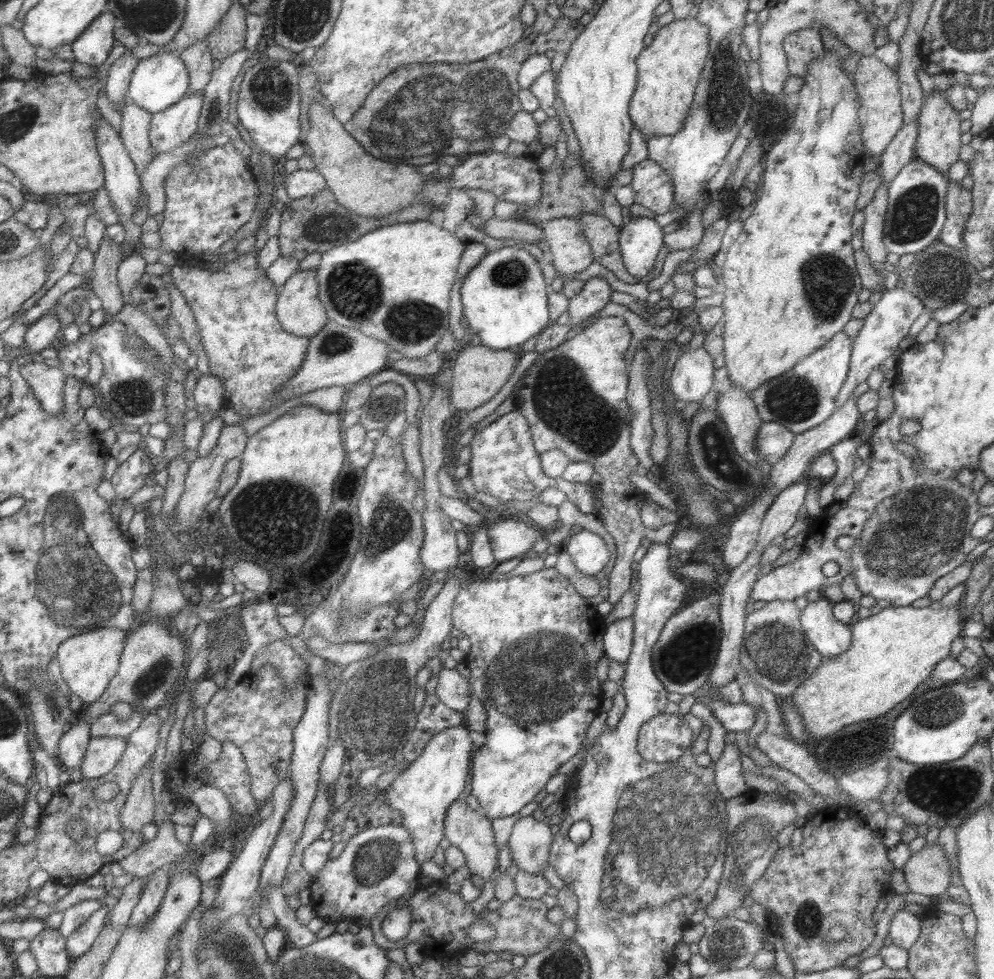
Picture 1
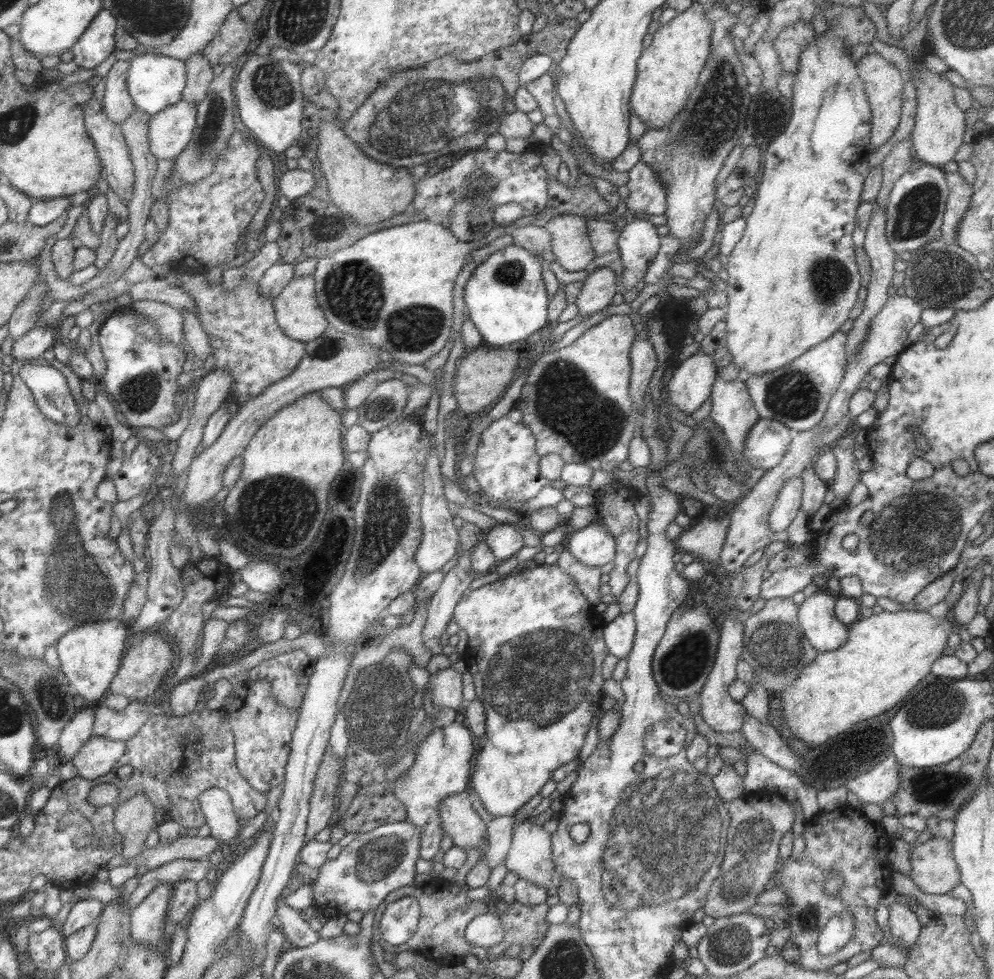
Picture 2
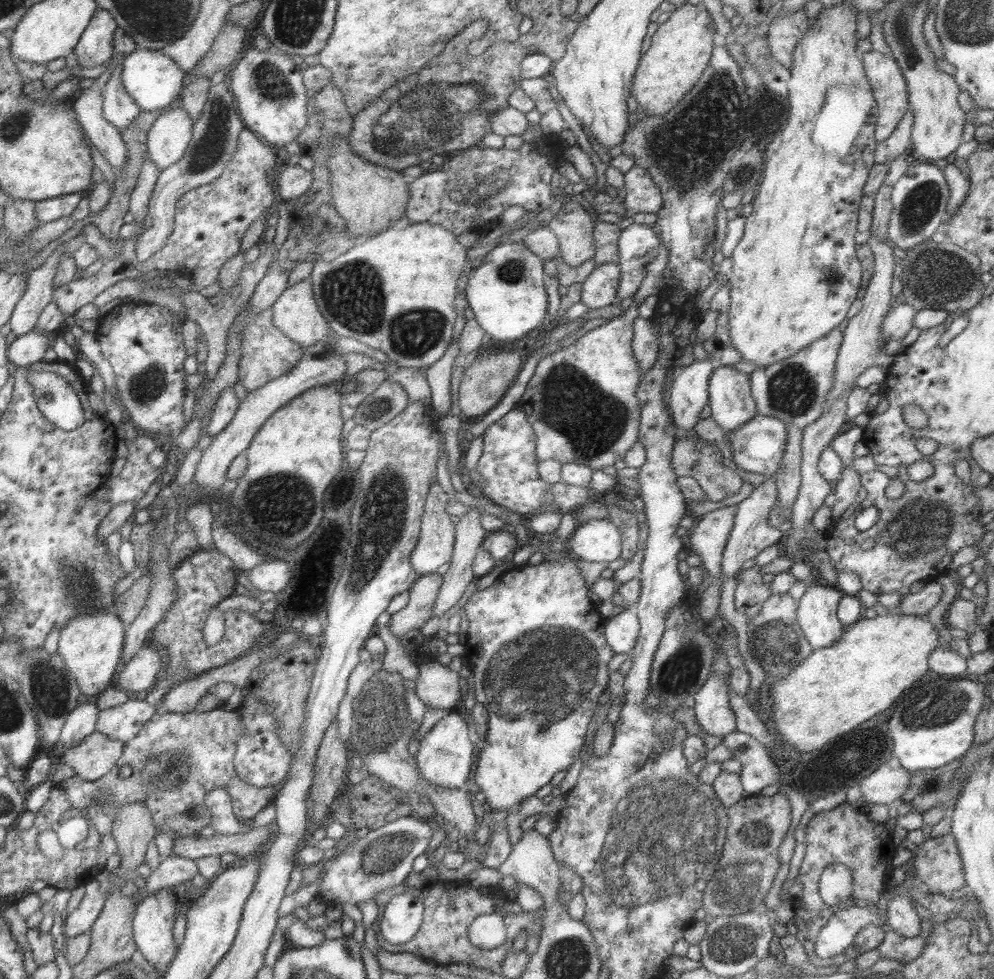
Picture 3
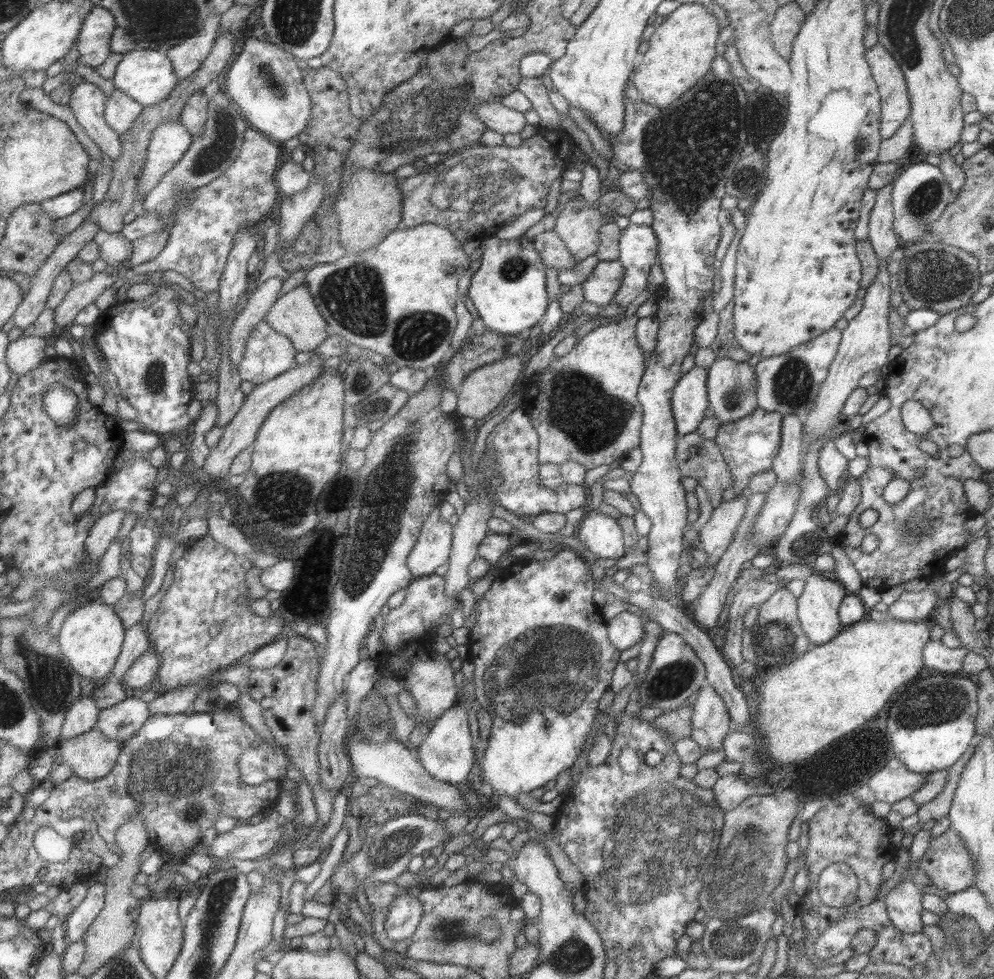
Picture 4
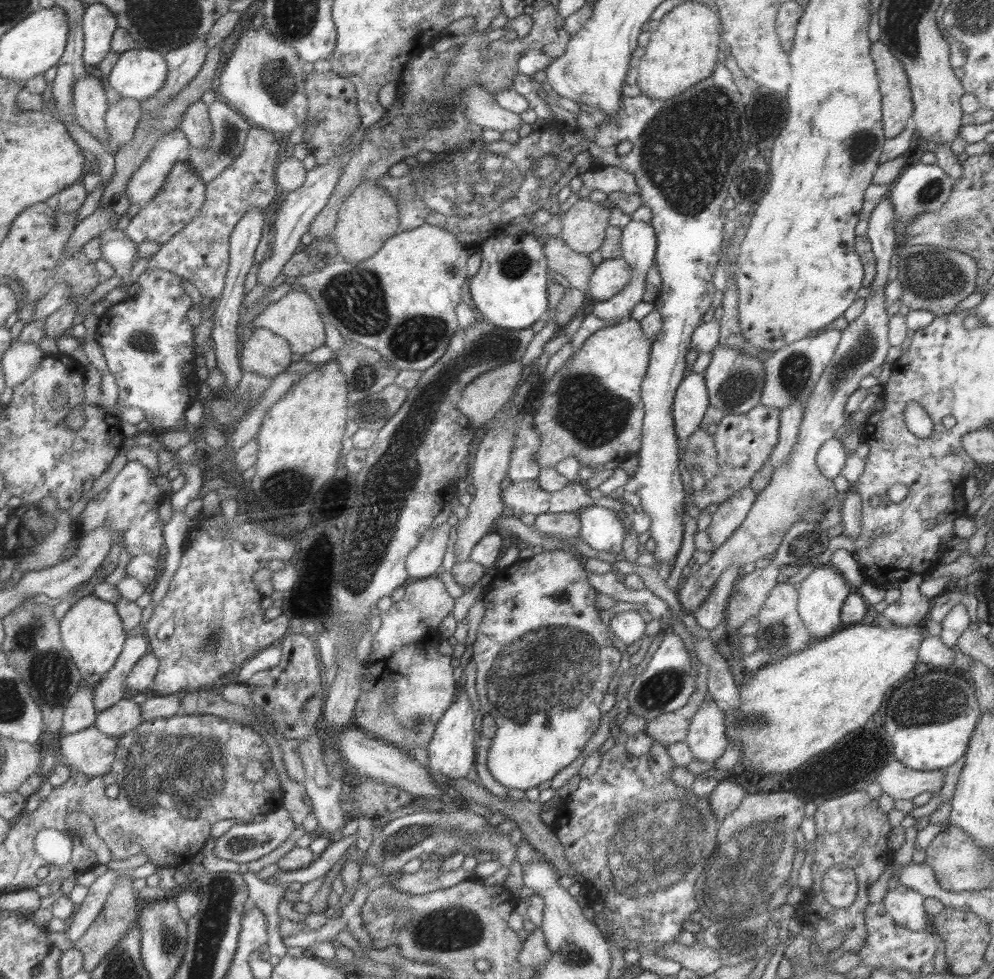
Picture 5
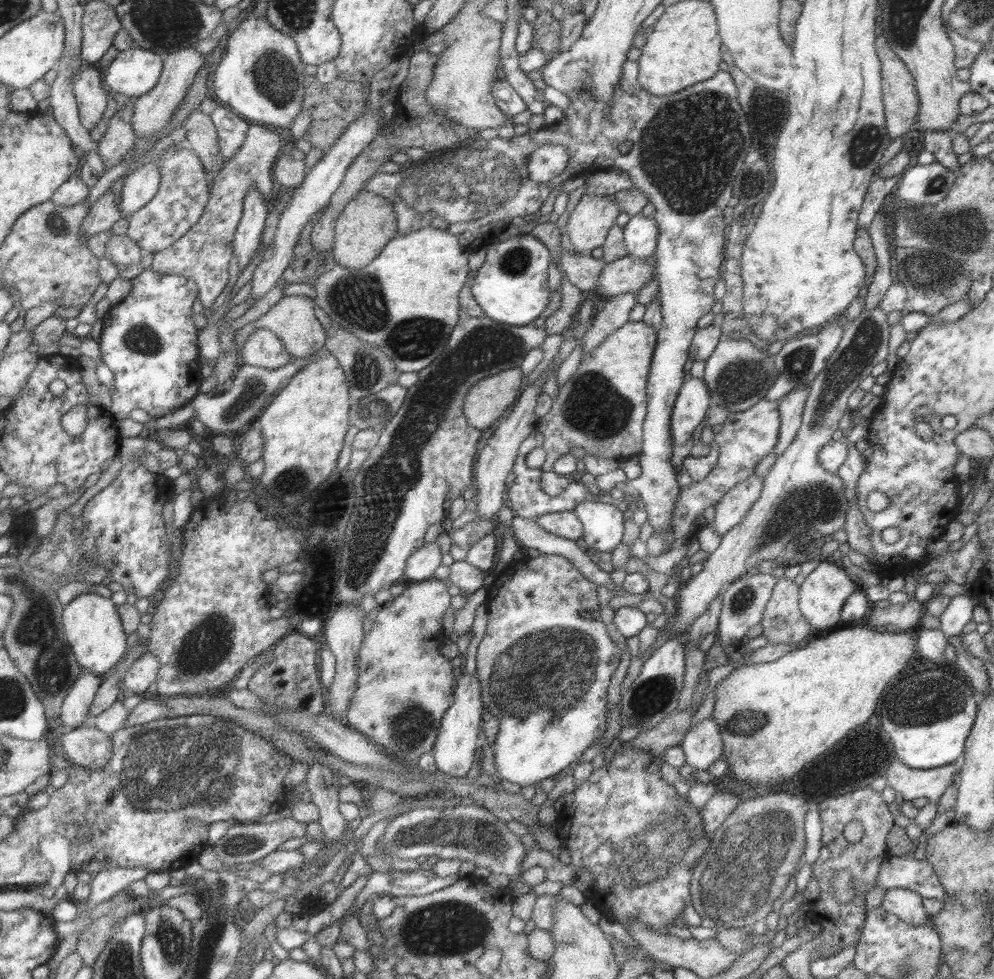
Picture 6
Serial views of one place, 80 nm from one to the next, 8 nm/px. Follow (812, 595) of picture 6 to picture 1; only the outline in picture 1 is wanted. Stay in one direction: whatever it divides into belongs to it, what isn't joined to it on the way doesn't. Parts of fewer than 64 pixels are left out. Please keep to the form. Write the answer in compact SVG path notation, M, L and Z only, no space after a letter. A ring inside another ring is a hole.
M824 596L800 610L799 621L805 637L823 659L840 655L851 642L849 626L832 616L832 603Z

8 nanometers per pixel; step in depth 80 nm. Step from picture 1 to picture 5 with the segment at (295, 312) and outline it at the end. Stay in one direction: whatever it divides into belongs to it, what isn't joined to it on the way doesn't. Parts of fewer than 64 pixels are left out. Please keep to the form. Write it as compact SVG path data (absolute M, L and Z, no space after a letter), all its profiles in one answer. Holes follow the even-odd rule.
M303 290L289 291L274 303L267 305L251 322L252 328L267 328L283 337L295 358L319 348L325 342L323 318L309 294Z

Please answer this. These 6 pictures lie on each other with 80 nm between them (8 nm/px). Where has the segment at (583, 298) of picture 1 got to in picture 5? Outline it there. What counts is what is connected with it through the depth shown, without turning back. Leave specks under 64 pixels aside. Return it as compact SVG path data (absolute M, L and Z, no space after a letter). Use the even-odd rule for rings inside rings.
M623 257L602 259L589 277L587 293L597 300L610 299L631 281L630 266Z

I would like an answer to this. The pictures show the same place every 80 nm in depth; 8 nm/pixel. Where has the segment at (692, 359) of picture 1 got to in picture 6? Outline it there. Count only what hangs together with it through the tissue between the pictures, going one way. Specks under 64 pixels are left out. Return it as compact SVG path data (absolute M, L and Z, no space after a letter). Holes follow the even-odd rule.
M701 378L684 380L670 414L672 444L681 446L691 440L693 430L703 420L705 410L711 405L708 388Z

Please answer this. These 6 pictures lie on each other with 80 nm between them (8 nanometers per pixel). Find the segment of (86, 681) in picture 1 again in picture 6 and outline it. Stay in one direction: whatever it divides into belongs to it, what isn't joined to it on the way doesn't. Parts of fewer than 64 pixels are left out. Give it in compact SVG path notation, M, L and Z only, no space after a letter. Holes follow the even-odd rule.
M96 592L81 593L66 605L64 612L65 634L69 644L74 648L76 661L83 670L105 675L111 666L119 662L127 644L125 633L121 630L115 606L109 598Z

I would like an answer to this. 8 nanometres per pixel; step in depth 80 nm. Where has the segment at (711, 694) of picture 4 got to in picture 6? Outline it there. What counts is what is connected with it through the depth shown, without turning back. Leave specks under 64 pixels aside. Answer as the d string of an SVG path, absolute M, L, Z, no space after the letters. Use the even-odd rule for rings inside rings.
M712 716L688 729L678 744L683 751L685 763L695 771L705 771L720 758L722 740Z

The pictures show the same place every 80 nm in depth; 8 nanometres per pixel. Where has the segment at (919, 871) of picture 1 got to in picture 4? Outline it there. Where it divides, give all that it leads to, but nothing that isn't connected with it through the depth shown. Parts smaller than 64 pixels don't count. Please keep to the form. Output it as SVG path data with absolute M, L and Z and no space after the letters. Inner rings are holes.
M951 827L931 838L919 858L918 868L930 878L933 886L947 893L965 890L976 879L976 862Z

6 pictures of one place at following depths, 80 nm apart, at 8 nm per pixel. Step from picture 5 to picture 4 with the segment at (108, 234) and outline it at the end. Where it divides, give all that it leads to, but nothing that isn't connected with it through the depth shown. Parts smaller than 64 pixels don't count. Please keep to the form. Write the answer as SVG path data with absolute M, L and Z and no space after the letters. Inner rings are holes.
M98 229L92 241L98 246L99 258L108 266L122 264L128 260L132 251L132 241L127 240L122 232L107 232Z

